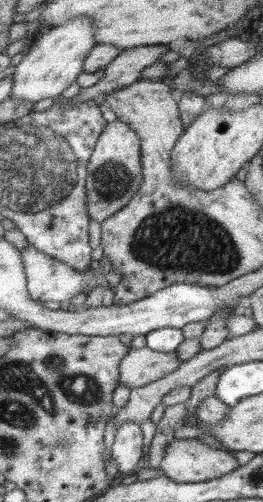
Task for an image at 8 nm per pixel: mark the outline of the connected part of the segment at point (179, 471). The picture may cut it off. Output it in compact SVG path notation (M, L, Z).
M174 438L165 447L159 467L173 482L205 482L233 472L239 461L229 451L217 450L197 438Z

